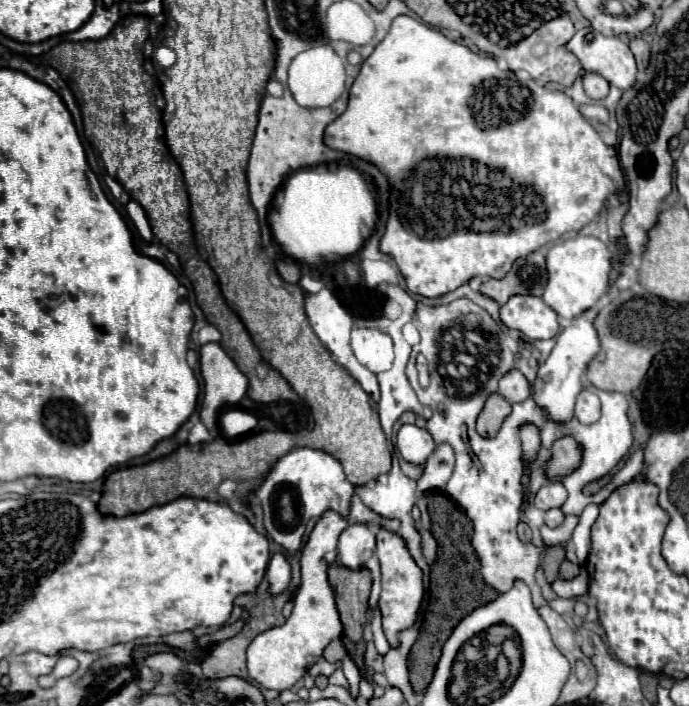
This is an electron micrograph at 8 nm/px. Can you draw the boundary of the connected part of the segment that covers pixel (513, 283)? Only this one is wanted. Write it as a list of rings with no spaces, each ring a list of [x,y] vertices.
[[[534,251],[522,259],[516,259],[512,269],[502,279],[488,279],[480,291],[498,303],[506,303],[512,295],[542,295],[546,287],[546,263],[544,253]]]

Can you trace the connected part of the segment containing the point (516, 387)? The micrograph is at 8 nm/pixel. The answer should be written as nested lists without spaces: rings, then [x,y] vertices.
[[[514,369],[500,379],[498,393],[510,403],[520,403],[530,397],[530,383],[518,369]]]

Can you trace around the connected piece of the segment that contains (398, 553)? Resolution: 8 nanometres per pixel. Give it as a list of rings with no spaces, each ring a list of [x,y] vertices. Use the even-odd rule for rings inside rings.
[[[378,529],[376,549],[380,559],[380,569],[382,569],[382,595],[380,595],[382,627],[390,647],[396,649],[400,629],[412,627],[418,619],[418,611],[424,599],[424,579],[422,579],[422,569],[416,565],[416,561],[412,561],[406,541],[398,533],[392,533],[388,529]]]

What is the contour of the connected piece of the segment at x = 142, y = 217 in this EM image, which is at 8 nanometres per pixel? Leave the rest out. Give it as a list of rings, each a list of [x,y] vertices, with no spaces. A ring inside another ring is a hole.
[[[130,199],[130,201],[128,201],[128,205],[126,205],[126,209],[128,209],[128,215],[130,215],[130,219],[132,219],[134,227],[138,229],[140,237],[142,237],[144,241],[150,241],[150,239],[152,239],[150,223],[148,223],[146,213],[144,213],[144,209],[140,207],[140,203],[136,203],[136,201],[132,201],[132,199]]]

